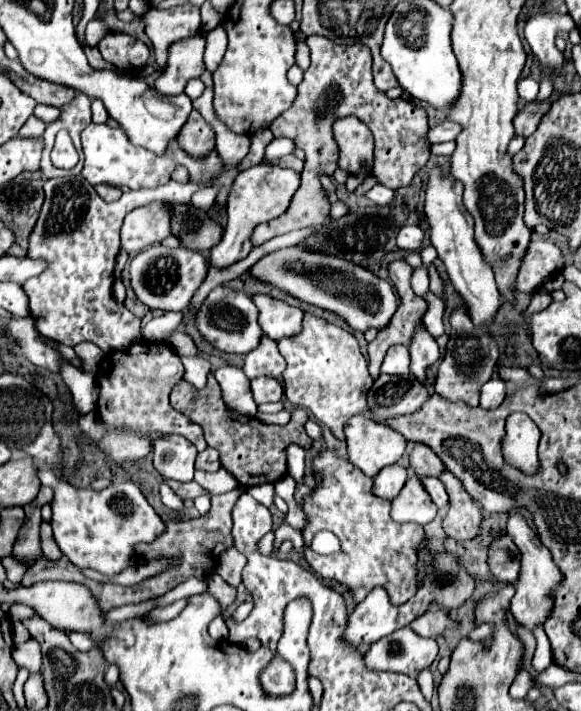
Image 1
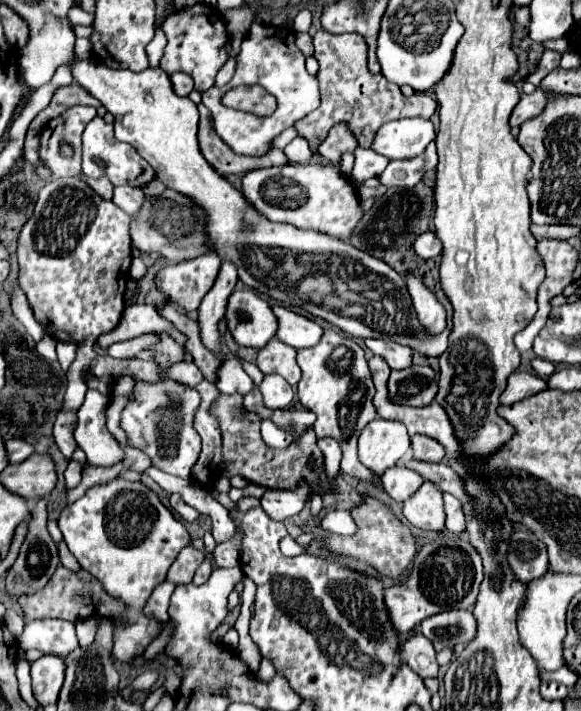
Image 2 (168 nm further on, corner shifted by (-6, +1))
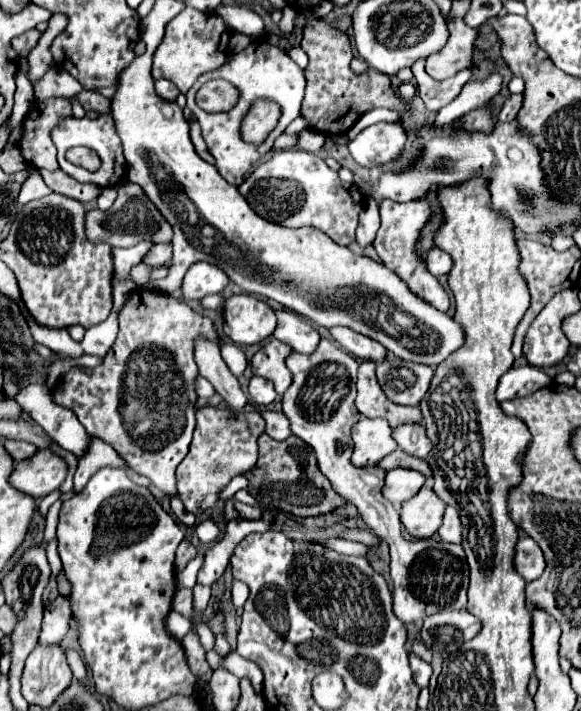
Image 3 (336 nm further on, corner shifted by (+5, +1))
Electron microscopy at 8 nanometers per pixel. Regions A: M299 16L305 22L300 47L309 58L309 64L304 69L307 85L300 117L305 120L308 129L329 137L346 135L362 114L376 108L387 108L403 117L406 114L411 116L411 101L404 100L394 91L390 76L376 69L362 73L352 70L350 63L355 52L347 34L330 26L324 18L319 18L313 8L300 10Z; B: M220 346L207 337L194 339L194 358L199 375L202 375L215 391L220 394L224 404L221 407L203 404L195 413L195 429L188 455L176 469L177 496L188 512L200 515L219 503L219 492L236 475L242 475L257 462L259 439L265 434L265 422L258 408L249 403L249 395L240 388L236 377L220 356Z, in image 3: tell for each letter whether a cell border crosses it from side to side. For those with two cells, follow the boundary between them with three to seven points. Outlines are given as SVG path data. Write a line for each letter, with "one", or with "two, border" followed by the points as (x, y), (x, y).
A: one
B: two, border (248, 403), (239, 409), (234, 409), (224, 404)

